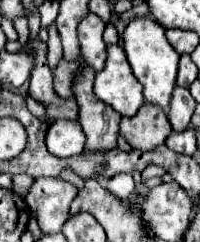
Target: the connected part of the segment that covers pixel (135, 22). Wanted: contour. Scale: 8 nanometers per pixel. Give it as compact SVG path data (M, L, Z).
M151 17L131 19L129 25L125 27L125 33L123 33L123 49L127 53L133 75L143 85L145 101L153 103L153 105L159 105L163 109L169 109L171 91L175 87L175 77L177 77L179 53L169 45L169 41L165 37L165 25L157 23Z

